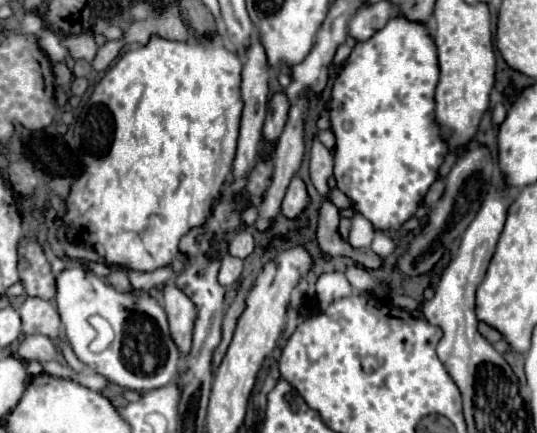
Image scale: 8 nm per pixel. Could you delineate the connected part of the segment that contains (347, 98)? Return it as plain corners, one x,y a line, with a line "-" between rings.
395,16
389,20
389,24
379,30
373,38
369,38
367,42
357,42
351,56
347,58
343,72
337,76
335,84
333,84
333,92
331,92
331,106
329,106
329,116
331,116
331,130
337,138
335,144
335,180
337,180
337,188
341,192
345,192
351,200
353,200
353,210
357,214
363,214
377,230
391,230
391,228
401,228
401,224
405,220
409,220
415,210
417,204
423,200
425,192
429,190
429,186
437,180
437,168
443,164
445,156
447,156
447,144
441,140
441,132
433,122
433,112
435,112
435,90
439,78
439,68
437,60
437,48
429,36
427,26
423,24
409,24
409,20
401,20
401,16

